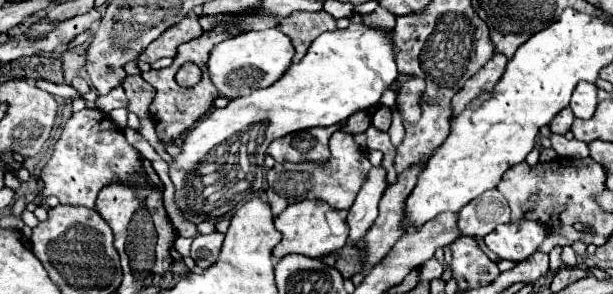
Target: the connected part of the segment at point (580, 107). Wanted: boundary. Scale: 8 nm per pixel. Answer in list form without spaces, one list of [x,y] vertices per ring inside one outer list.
[[[579,81],[577,89],[573,91],[569,107],[571,107],[573,115],[579,119],[593,117],[593,113],[597,109],[597,87],[595,87],[595,83]]]

